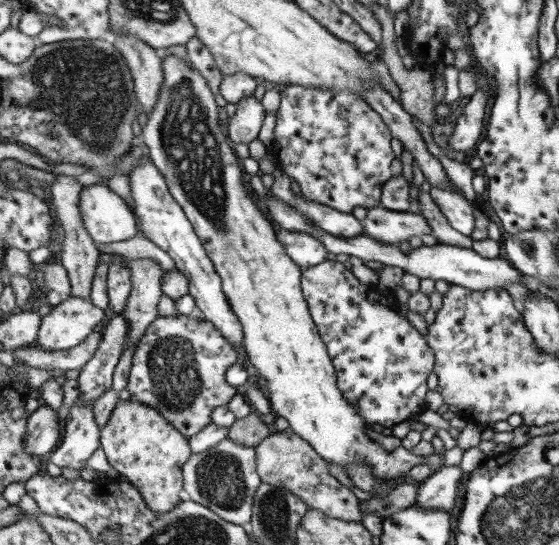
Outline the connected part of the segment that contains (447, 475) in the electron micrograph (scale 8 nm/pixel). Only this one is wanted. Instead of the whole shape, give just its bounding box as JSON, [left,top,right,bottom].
[414,466,464,510]

